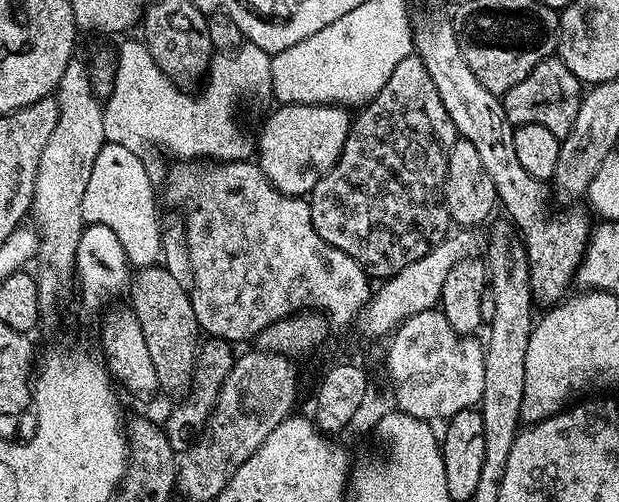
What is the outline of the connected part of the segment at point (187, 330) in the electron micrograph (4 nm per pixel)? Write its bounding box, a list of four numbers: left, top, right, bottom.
[127,265,199,397]

